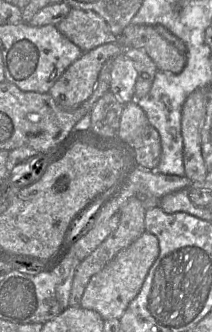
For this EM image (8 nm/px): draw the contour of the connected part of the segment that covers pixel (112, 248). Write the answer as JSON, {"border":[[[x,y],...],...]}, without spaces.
{"border":[[[131,197],[121,209],[117,228],[76,269],[69,306],[80,306],[90,279],[100,272],[121,250],[134,242],[145,230],[142,198]]]}

